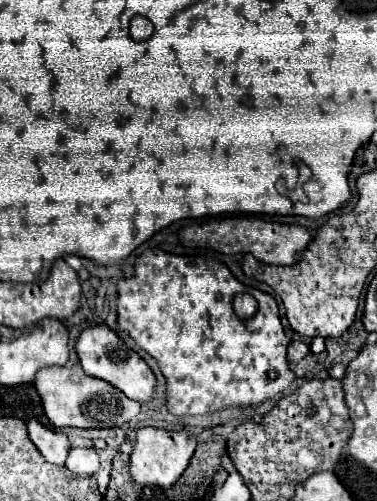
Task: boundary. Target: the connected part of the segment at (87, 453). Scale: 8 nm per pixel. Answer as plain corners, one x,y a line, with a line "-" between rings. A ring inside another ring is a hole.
72,448
66,464
64,464
72,474
94,474
100,466
100,456
94,448

